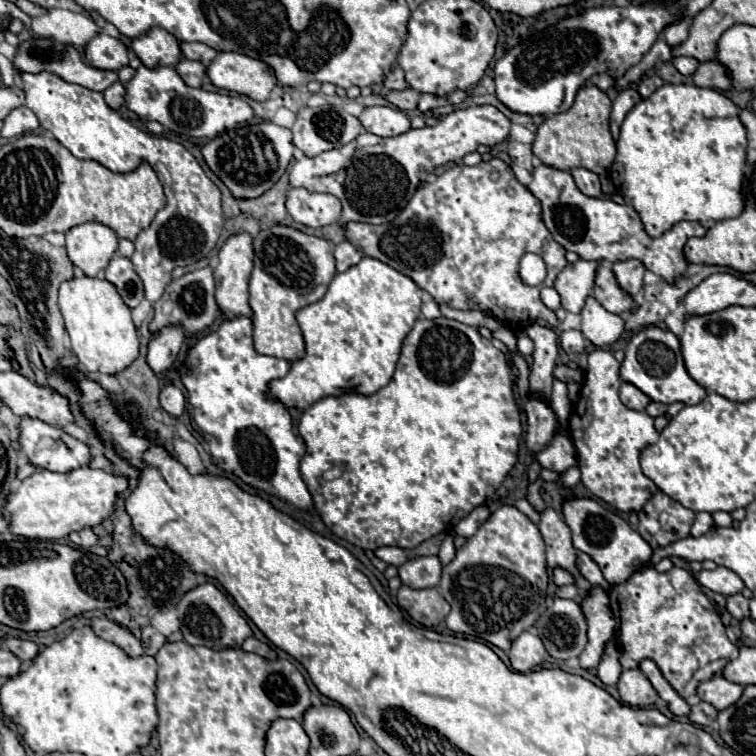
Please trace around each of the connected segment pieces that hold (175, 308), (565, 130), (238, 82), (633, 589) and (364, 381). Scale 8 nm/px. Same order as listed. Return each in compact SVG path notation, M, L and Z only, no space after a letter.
M211 267L195 269L195 271L189 271L177 279L173 279L165 287L165 293L161 295L161 299L153 305L155 315L149 323L151 337L155 337L161 329L169 327L169 325L181 327L185 331L185 335L195 335L195 333L207 329L217 317L217 303L213 299L213 291L215 291L215 281L213 281L213 269Z
M595 85L581 87L571 109L545 117L533 141L533 155L541 163L551 165L555 169L569 171L575 167L585 167L597 175L605 173L611 167L617 151L609 131L609 113L611 101L601 89L597 89Z
M219 53L207 67L207 75L215 87L247 95L253 101L267 101L277 85L275 73L267 63L241 53Z
M649 567L645 571L637 571L625 583L611 587L609 599L611 611L617 619L617 641L621 645L623 669L637 667L641 659L653 659L663 677L683 699L693 695L697 685L705 679L705 667L709 667L711 663L715 665L717 661L733 661L739 655L739 649L727 639L725 625L721 623L721 617L715 611L713 603L699 591L699 585L687 569L673 567L667 573L657 573L653 567Z
M363 257L349 271L333 277L323 299L297 311L307 353L291 365L285 377L271 381L269 395L285 407L307 409L329 395L379 391L391 381L403 341L419 313L421 289L393 267Z

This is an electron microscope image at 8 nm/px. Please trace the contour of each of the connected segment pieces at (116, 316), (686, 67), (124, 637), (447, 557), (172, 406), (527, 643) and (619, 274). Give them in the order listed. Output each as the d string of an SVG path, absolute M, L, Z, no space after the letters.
M87 275L63 281L59 287L59 309L71 339L71 349L87 373L101 371L113 375L137 359L137 327L131 321L131 309L123 303L113 283Z
M673 57L673 65L685 77L689 77L699 67L699 63L695 59L689 59L689 57Z
M95 617L93 619L93 631L97 631L97 635L101 635L103 639L111 641L111 643L117 643L121 649L125 649L127 655L143 655L143 647L139 643L139 639L123 625L107 619L107 617Z
M447 533L445 535L445 539L443 539L443 543L441 543L441 549L439 549L439 559L441 559L441 563L443 565L447 565L451 559L453 559L453 555L455 555L455 545L453 545L453 533Z
M167 385L161 391L161 407L173 415L173 417L181 417L185 411L185 397L181 393L181 389L177 389L175 385Z
M523 631L511 645L511 649L507 651L511 667L519 673L531 671L537 665L541 665L543 657L545 657L545 647L543 641L529 631Z
M629 259L629 261L617 261L613 267L613 275L619 283L619 287L629 293L629 295L637 295L643 287L643 273L645 267L637 261L637 259Z

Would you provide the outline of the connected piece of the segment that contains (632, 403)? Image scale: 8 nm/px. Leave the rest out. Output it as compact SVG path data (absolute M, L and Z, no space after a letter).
M621 383L619 399L623 401L623 405L627 405L629 409L635 409L635 411L645 411L647 403L651 401L643 391L639 391L637 387L633 387L631 383Z

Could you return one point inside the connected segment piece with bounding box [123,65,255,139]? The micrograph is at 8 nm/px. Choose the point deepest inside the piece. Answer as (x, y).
(160, 95)

